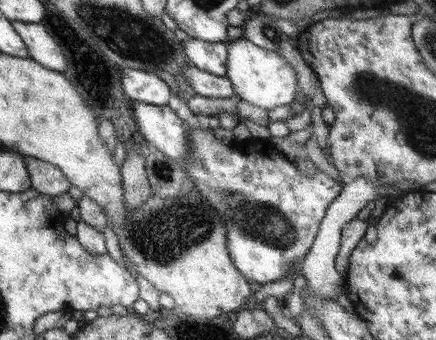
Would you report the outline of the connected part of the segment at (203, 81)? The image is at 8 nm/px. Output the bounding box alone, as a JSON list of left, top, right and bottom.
[183,66,234,98]

